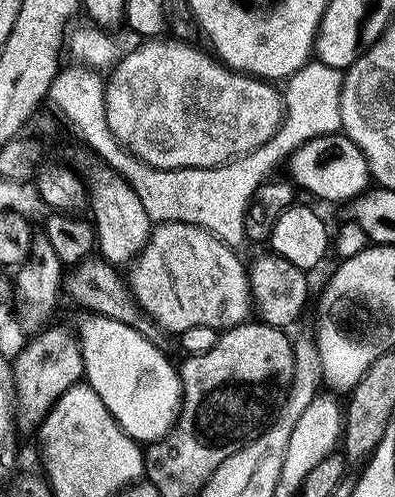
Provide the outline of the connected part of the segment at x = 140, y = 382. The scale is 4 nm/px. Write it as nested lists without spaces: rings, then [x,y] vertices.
[[[88,313],[87,319],[77,327],[77,335],[79,339],[80,348],[83,350],[84,358],[84,375],[87,385],[93,388],[93,392],[97,392],[97,396],[101,396],[101,400],[105,404],[105,408],[109,408],[109,412],[117,420],[117,424],[120,428],[127,433],[130,438],[134,438],[136,442],[140,444],[150,444],[157,442],[163,438],[174,426],[175,419],[179,416],[179,404],[183,396],[183,386],[179,382],[179,371],[176,363],[171,363],[161,351],[155,347],[156,343],[150,338],[146,338],[141,332],[137,332],[133,328],[129,328],[129,324],[121,324],[121,320],[113,320],[112,318],[106,318],[100,314]]]

